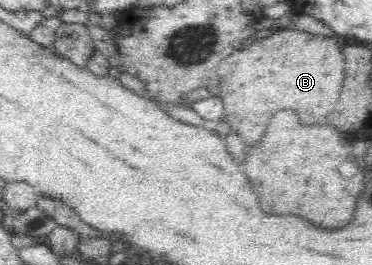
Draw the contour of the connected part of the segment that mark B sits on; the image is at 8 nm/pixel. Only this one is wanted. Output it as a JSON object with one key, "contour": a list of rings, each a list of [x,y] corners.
{"contour":[[[281,28],[273,30],[273,34],[266,38],[259,38],[248,48],[239,49],[221,61],[218,70],[221,92],[219,98],[225,104],[225,118],[229,120],[231,128],[239,132],[247,146],[253,146],[261,134],[265,132],[267,122],[279,110],[295,110],[303,124],[319,124],[323,118],[335,110],[339,94],[345,80],[345,57],[343,47],[333,35],[319,36],[295,28]]]}

